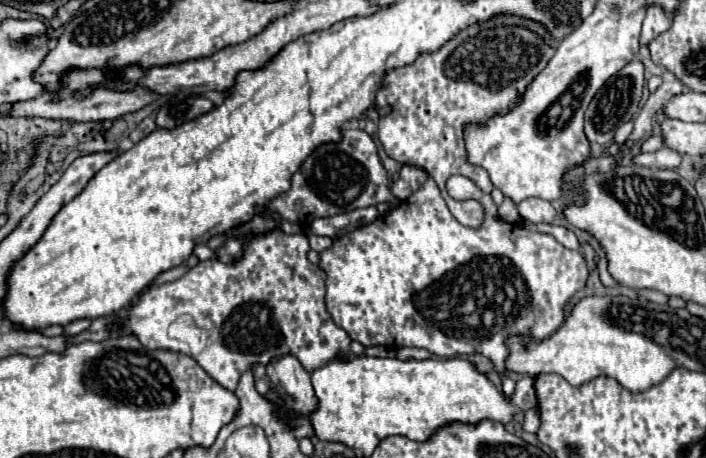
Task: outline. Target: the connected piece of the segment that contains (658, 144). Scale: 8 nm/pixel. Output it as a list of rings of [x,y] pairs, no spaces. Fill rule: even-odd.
[[[654,134],[650,138],[646,138],[642,144],[640,144],[642,152],[656,152],[660,148],[664,148],[664,138],[660,138],[660,134]]]

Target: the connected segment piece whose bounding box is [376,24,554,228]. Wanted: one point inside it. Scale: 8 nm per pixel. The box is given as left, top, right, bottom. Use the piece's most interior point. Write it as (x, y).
(481, 72)

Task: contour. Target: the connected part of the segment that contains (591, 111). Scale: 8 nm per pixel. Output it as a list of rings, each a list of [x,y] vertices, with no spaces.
[[[634,58],[628,66],[624,66],[618,74],[614,74],[592,98],[588,110],[586,110],[586,136],[590,142],[598,142],[602,146],[608,146],[614,142],[614,132],[624,122],[632,120],[638,112],[638,104],[642,100],[642,88],[644,88],[644,64]]]

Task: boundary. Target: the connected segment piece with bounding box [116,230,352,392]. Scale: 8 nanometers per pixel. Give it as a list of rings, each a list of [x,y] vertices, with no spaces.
[[[272,230],[248,240],[238,262],[222,264],[216,258],[198,262],[182,278],[148,288],[142,296],[136,298],[132,308],[122,308],[116,314],[122,318],[124,328],[128,328],[148,350],[178,352],[178,343],[182,343],[182,352],[179,353],[191,356],[220,386],[232,392],[238,386],[240,374],[250,370],[254,364],[268,366],[270,360],[284,354],[292,354],[300,360],[306,372],[312,372],[332,362],[336,354],[350,358],[352,340],[332,322],[332,316],[326,310],[326,274],[320,266],[308,260],[308,250],[308,236],[292,236],[282,230]]]

